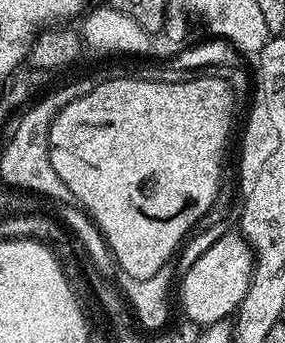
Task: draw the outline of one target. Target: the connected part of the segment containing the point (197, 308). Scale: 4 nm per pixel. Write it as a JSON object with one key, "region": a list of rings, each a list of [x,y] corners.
{"region":[[[239,233],[221,234],[219,239],[183,272],[184,280],[180,283],[180,303],[184,306],[183,318],[201,325],[217,323],[235,316],[240,303],[250,289],[254,256],[252,248]]]}

